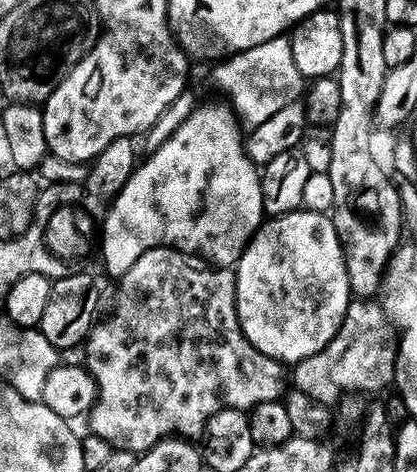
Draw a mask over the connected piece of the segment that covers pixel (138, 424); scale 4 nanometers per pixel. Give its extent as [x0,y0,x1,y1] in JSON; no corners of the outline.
[83,249,287,455]

